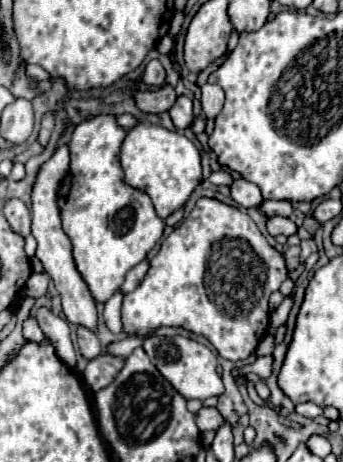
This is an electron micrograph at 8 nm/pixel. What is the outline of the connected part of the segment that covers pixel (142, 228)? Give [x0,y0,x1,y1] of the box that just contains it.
[59,116,165,302]

